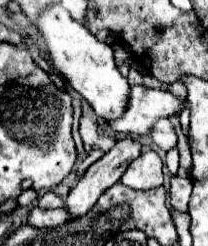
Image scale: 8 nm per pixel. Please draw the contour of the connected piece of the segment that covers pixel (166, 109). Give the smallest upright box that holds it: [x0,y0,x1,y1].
[112,85,184,135]

